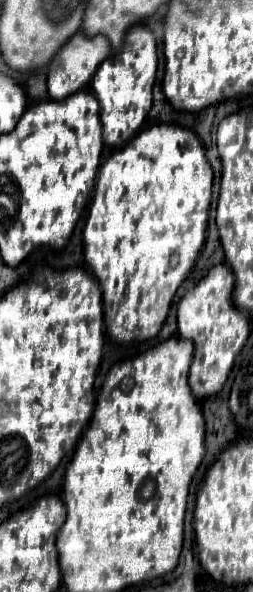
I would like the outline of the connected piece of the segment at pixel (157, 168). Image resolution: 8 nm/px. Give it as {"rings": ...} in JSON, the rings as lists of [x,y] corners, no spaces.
{"rings":[[[156,124],[150,126],[142,132],[138,132],[124,148],[116,150],[114,154],[110,154],[104,164],[98,170],[98,180],[96,180],[96,190],[94,190],[94,198],[90,204],[90,216],[84,228],[84,258],[90,266],[90,270],[94,272],[94,276],[98,278],[100,286],[102,286],[102,294],[104,294],[104,318],[106,318],[106,330],[108,334],[116,340],[116,342],[130,342],[130,340],[148,340],[154,338],[168,314],[170,302],[178,290],[178,286],[184,282],[184,278],[188,276],[190,268],[194,266],[198,252],[206,240],[206,226],[208,226],[208,208],[210,208],[210,198],[212,198],[212,168],[206,160],[204,154],[204,146],[200,142],[200,138],[192,132],[181,126],[174,124]]]}

